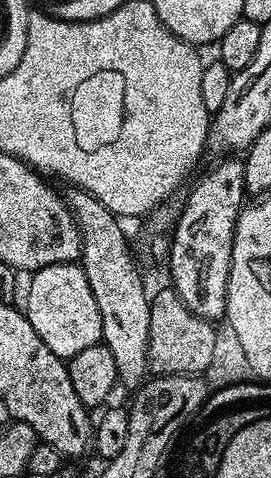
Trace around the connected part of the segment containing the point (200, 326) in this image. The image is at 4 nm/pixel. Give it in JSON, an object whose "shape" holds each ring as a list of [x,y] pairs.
{"shape":[[[164,285],[160,292],[151,296],[148,370],[157,375],[203,376],[213,356],[214,339],[217,328],[209,320],[198,317],[186,309],[182,297]]]}

